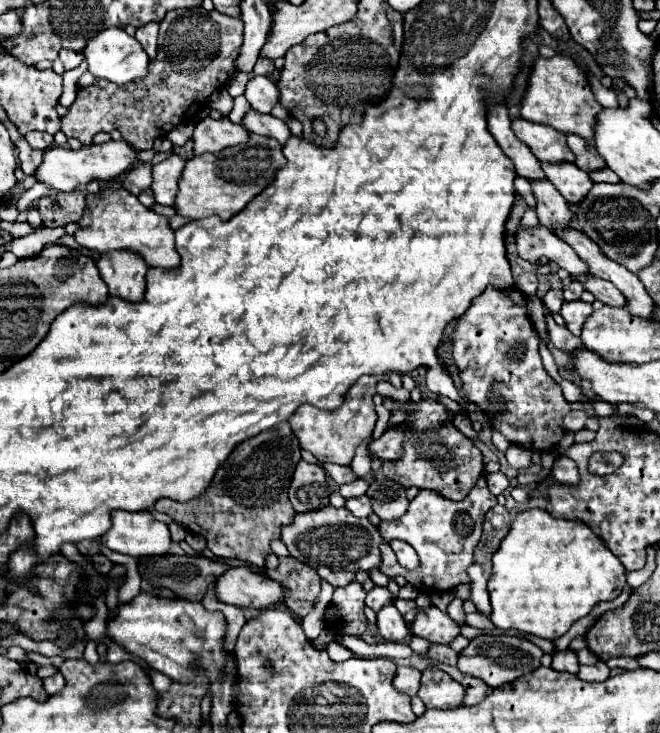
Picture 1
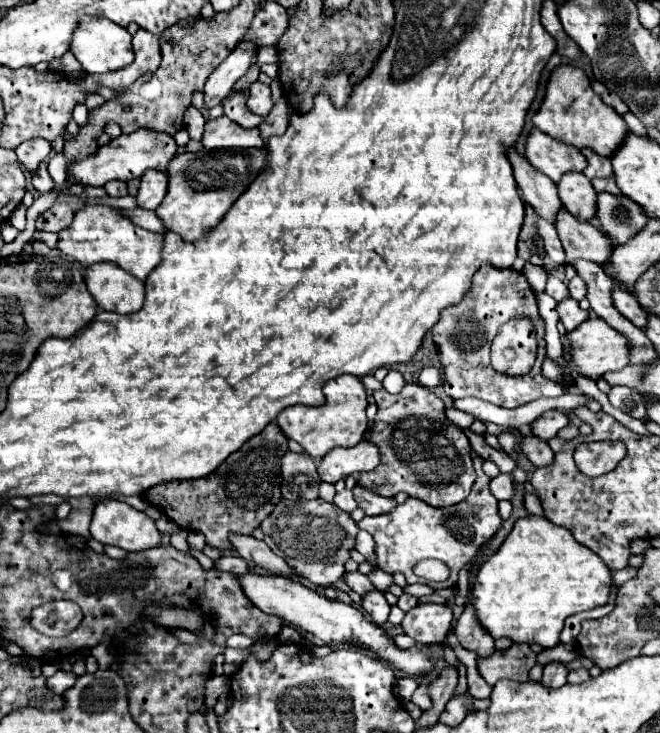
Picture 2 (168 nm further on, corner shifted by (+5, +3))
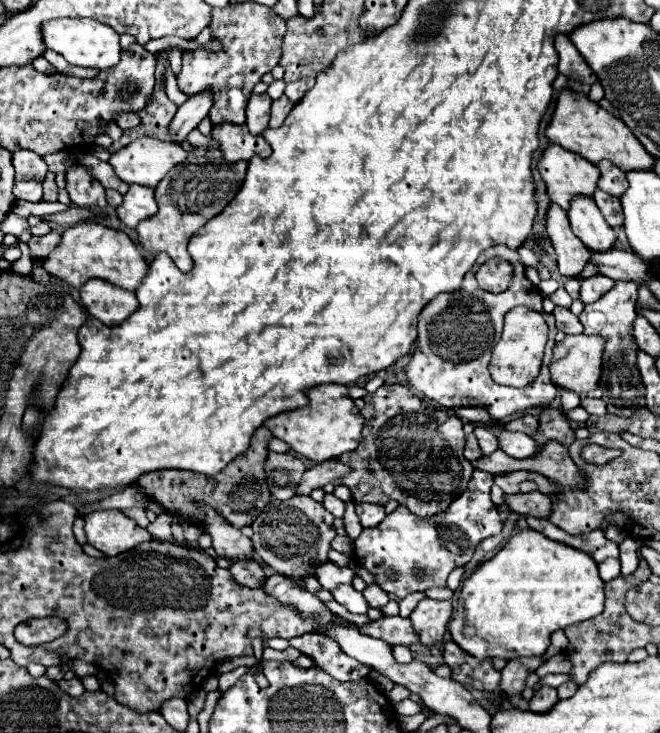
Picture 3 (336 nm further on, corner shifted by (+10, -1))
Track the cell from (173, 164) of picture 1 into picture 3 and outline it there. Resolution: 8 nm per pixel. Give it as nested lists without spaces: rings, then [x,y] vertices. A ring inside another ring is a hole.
[[[130,185],[122,205],[116,207],[116,213],[126,227],[136,227],[138,221],[152,217],[156,209],[158,207],[154,201],[154,189],[148,189],[144,185]]]

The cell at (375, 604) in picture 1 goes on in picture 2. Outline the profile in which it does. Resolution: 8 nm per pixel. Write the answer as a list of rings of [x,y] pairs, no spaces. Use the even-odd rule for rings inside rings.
[[[355,571],[355,573],[345,573],[343,579],[345,579],[345,583],[347,583],[353,591],[357,591],[359,595],[365,595],[365,593],[369,593],[369,591],[375,589],[373,583],[369,581],[369,577],[363,575],[363,573],[359,573],[359,571]]]

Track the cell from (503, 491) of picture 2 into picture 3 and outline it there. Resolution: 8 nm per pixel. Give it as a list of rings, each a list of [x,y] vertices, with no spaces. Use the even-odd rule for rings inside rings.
[[[538,491],[534,493],[518,493],[518,495],[506,495],[506,505],[520,513],[520,515],[534,515],[538,519],[548,519],[552,513],[552,501],[548,495],[542,495]]]

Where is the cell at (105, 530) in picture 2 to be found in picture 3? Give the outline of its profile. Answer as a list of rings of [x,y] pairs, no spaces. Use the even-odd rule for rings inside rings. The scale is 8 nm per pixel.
[[[94,511],[84,519],[88,543],[108,557],[120,555],[152,539],[146,529],[138,527],[120,511]]]

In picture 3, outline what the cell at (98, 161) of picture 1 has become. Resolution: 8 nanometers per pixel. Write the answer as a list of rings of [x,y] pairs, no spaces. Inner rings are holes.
[[[140,137],[140,141],[134,141],[132,145],[116,151],[110,157],[110,165],[128,185],[138,183],[156,189],[168,171],[186,159],[188,151],[184,151],[178,143]]]

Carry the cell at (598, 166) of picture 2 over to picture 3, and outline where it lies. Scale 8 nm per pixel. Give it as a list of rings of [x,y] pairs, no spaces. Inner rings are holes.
[[[602,161],[602,163],[598,163],[598,167],[602,169],[600,189],[602,189],[602,191],[606,191],[608,195],[622,197],[622,193],[628,189],[626,173],[624,173],[622,169],[618,169],[616,165],[612,165],[610,161]]]

